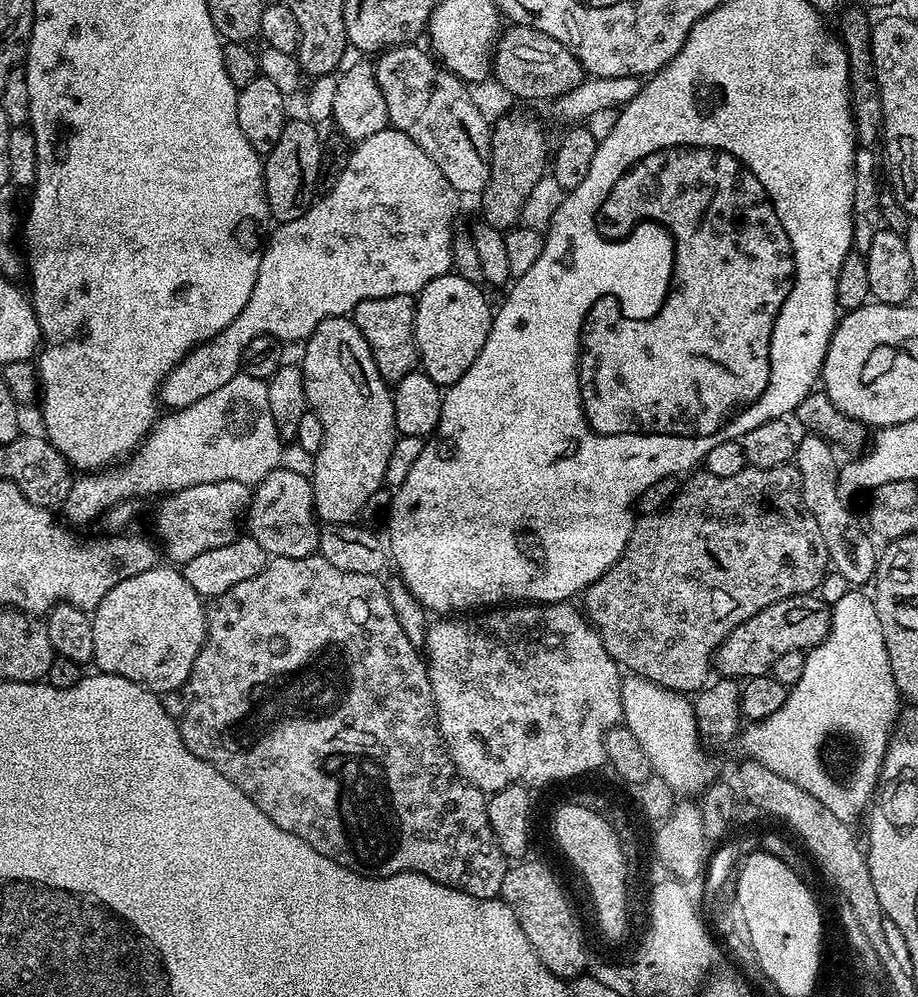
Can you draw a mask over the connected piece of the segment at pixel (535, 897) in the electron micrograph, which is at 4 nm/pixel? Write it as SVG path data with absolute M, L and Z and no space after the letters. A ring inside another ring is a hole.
M532 859L513 863L509 867L506 878L502 878L500 896L510 906L510 910L514 910L514 918L518 918L522 934L526 934L541 962L555 976L566 981L577 979L585 975L590 959L588 960L588 952L584 949L584 936L580 933L576 912L572 909L559 878L546 865Z

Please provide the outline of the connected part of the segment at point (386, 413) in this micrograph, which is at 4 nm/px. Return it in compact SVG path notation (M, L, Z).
M331 316L303 341L304 393L309 409L322 422L322 446L314 453L312 481L312 507L324 524L350 524L363 513L366 502L372 500L375 491L385 487L386 462L390 462L390 450L394 450L397 438L394 418L393 389L378 374L374 354L358 326L348 316Z

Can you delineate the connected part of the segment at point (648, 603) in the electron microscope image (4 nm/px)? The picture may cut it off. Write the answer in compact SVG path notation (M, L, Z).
M791 463L783 464L777 468L753 468L751 466L745 466L741 472L734 474L734 478L718 478L709 472L696 470L693 471L687 479L688 478L688 481L685 482L684 480L683 483L679 485L678 493L673 497L671 503L664 509L664 511L641 515L639 517L641 520L639 521L637 519L635 523L633 523L632 533L626 542L624 553L618 558L618 562L614 566L610 566L610 570L606 570L606 574L602 574L602 578L595 580L594 583L588 588L585 588L582 593L582 601L584 600L584 604L582 603L583 611L586 613L587 619L590 621L592 627L596 629L596 633L602 638L602 642L606 646L610 658L614 658L614 662L619 664L625 673L641 676L650 682L654 682L658 686L662 686L666 690L679 692L681 694L695 694L699 692L705 684L709 683L710 675L708 676L708 671L710 673L713 671L716 647L719 646L734 629L738 626L742 626L742 622L746 622L746 618L754 618L754 614L758 614L758 610L766 610L766 606L774 606L778 602L782 602L791 596L807 596L815 593L817 591L816 587L823 582L824 575L829 575L830 572L828 555L826 554L826 542L822 542L822 533L818 530L818 522L814 522L814 514L810 514L810 510L806 510L806 506L802 502L802 494L804 493L804 490L802 487L802 477L799 467L793 466Z

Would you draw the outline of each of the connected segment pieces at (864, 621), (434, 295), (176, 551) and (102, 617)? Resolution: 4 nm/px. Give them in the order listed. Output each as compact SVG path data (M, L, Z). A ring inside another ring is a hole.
M864 590L844 591L848 592L842 593L836 604L831 605L832 621L826 638L807 653L802 678L788 688L788 697L782 710L778 710L778 714L770 714L770 718L765 720L749 723L739 733L738 744L744 747L745 757L765 764L774 770L774 774L782 774L782 778L802 786L806 794L814 794L814 798L818 798L818 802L827 806L836 817L852 822L855 816L863 817L869 807L870 795L875 791L892 730L902 711L902 695L892 680L886 642L873 597L867 591L864 593ZM839 733L852 736L862 753L858 774L846 782L833 775L826 759L826 745L830 737Z
M449 274L434 278L434 282L426 282L426 286L415 297L416 302L416 349L420 351L419 367L435 384L447 386L456 384L466 370L478 358L482 346L486 346L486 338L492 329L493 305L488 305L484 297L485 289L466 278Z
M227 480L210 482L202 486L190 486L165 495L156 508L156 536L159 547L169 556L171 563L182 566L190 558L203 554L205 550L214 550L217 546L226 546L241 535L242 521L245 519L250 503L249 485Z
M157 566L142 574L134 574L134 578L126 578L118 582L98 602L91 613L93 626L94 648L92 659L101 673L110 676L121 676L143 688L157 694L183 689L192 673L194 662L208 634L206 604L199 594L186 582L183 571L176 566Z

